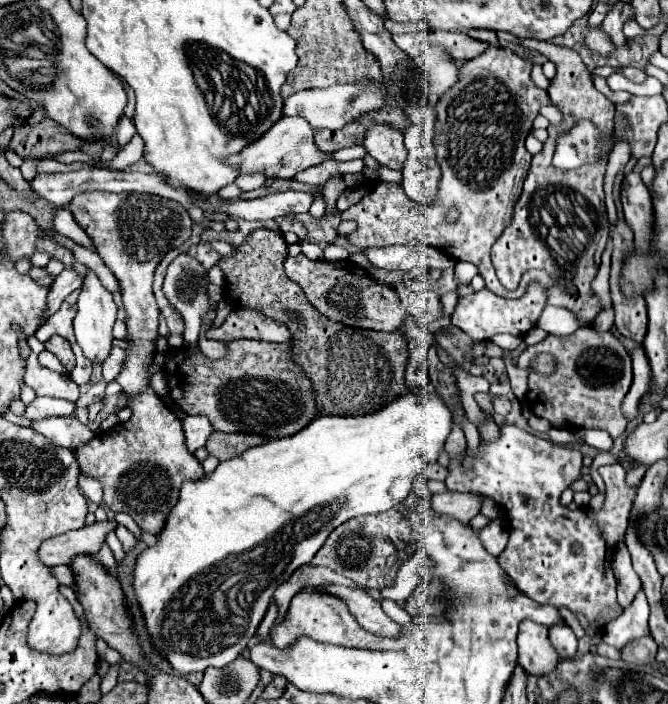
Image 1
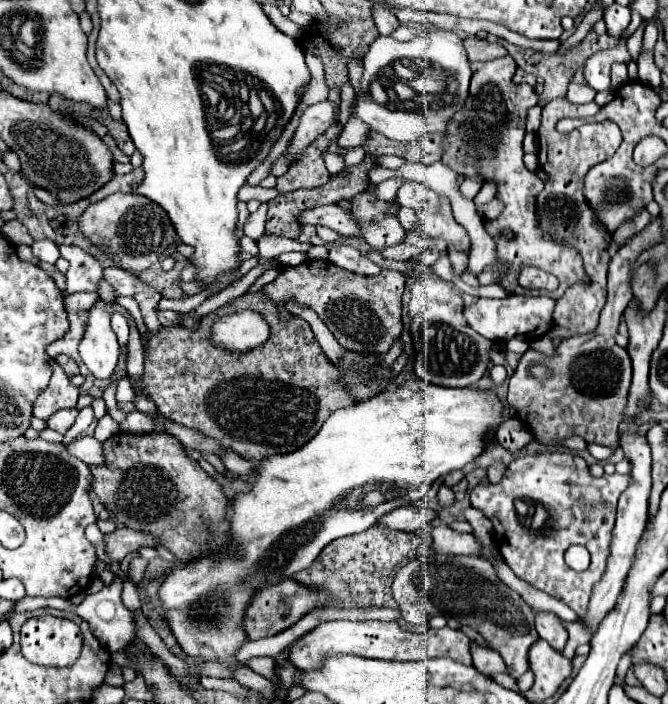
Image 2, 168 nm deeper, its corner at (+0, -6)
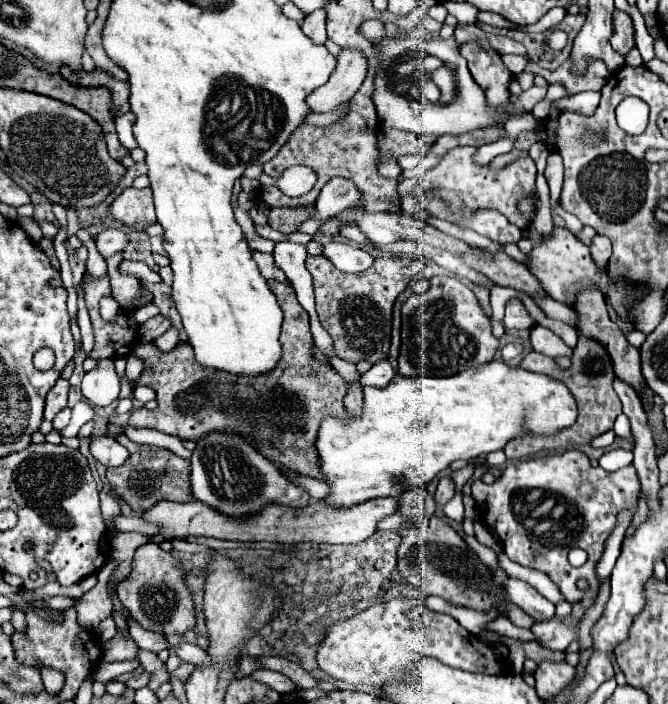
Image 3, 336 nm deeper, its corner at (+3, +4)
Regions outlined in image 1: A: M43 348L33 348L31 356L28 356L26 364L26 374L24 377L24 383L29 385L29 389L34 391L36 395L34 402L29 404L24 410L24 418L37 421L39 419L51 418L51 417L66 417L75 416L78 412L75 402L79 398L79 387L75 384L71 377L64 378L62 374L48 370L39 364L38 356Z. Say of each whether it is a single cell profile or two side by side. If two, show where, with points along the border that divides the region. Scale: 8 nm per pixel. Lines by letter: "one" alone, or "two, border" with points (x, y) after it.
A: two, border (36, 397), (52, 396), (64, 398), (74, 403)

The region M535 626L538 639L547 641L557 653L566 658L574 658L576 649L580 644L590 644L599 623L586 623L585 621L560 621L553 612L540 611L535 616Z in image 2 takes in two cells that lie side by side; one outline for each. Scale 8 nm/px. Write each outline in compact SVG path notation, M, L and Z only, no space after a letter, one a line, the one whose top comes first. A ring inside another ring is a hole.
M540 611L535 616L535 626L538 639L547 641L557 653L562 653L566 649L568 633L561 625L560 618L553 612Z
M561 621L561 625L565 627L568 633L568 642L566 649L562 652L566 658L574 658L576 649L580 644L590 644L597 629L600 629L599 623L586 623L585 621Z

